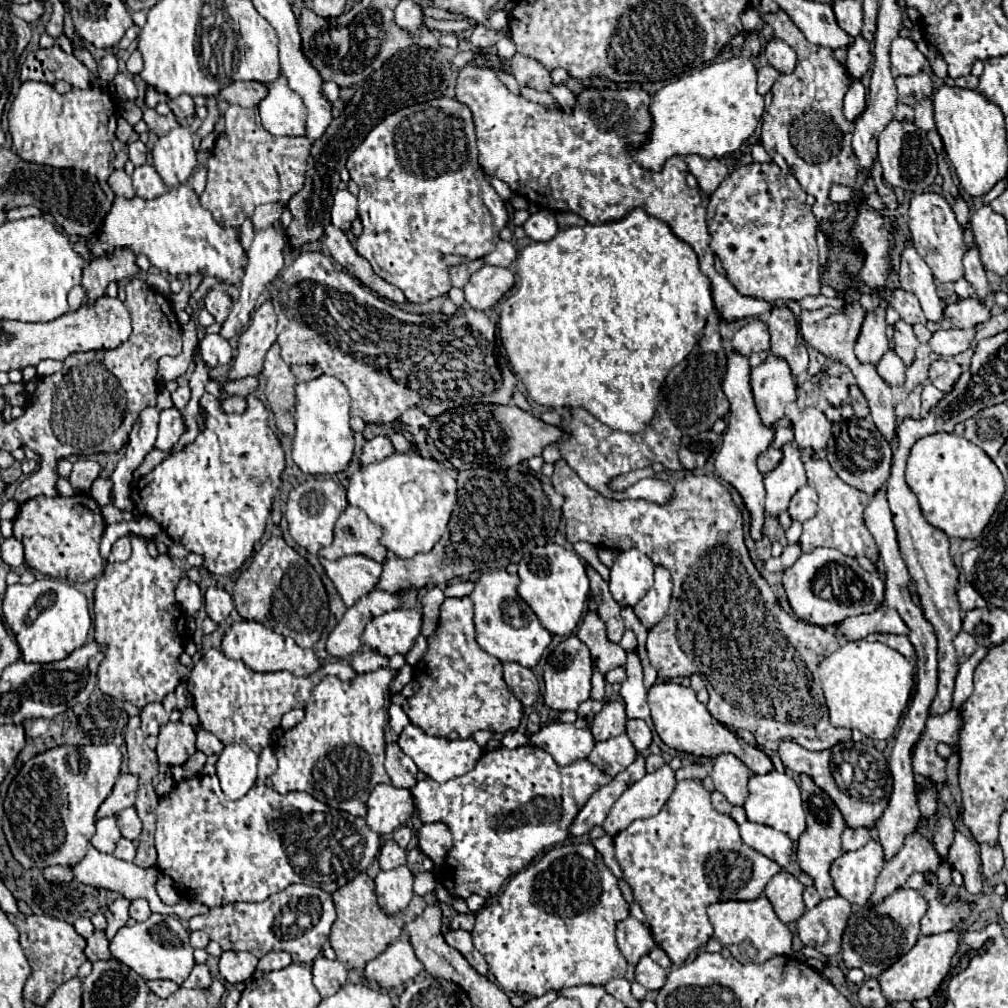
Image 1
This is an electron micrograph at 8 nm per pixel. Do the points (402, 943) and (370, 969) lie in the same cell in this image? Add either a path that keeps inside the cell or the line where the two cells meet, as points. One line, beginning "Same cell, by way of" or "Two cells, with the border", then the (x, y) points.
Same cell, by way of (390, 966)

